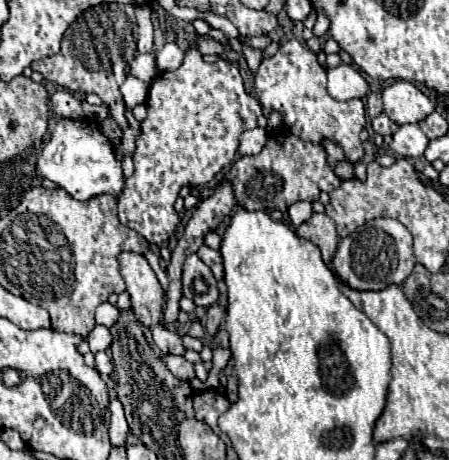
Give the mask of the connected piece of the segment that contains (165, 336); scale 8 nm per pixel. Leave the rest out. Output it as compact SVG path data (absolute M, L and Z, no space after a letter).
M156 324L152 328L152 338L156 342L156 346L164 352L164 354L184 354L184 346L182 340L176 332L170 332L164 324Z

